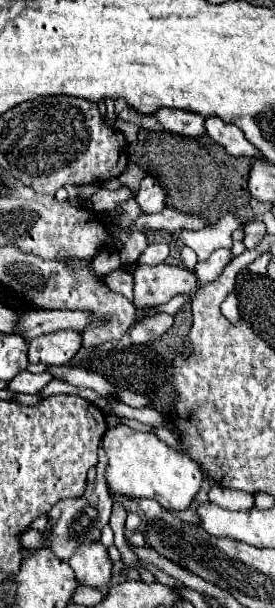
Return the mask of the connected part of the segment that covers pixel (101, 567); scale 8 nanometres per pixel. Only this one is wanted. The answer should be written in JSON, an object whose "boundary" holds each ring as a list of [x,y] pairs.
{"boundary":[[[100,541],[92,543],[90,547],[80,547],[70,559],[70,567],[76,573],[78,585],[104,587],[110,583],[112,561],[108,559],[108,551]]]}

